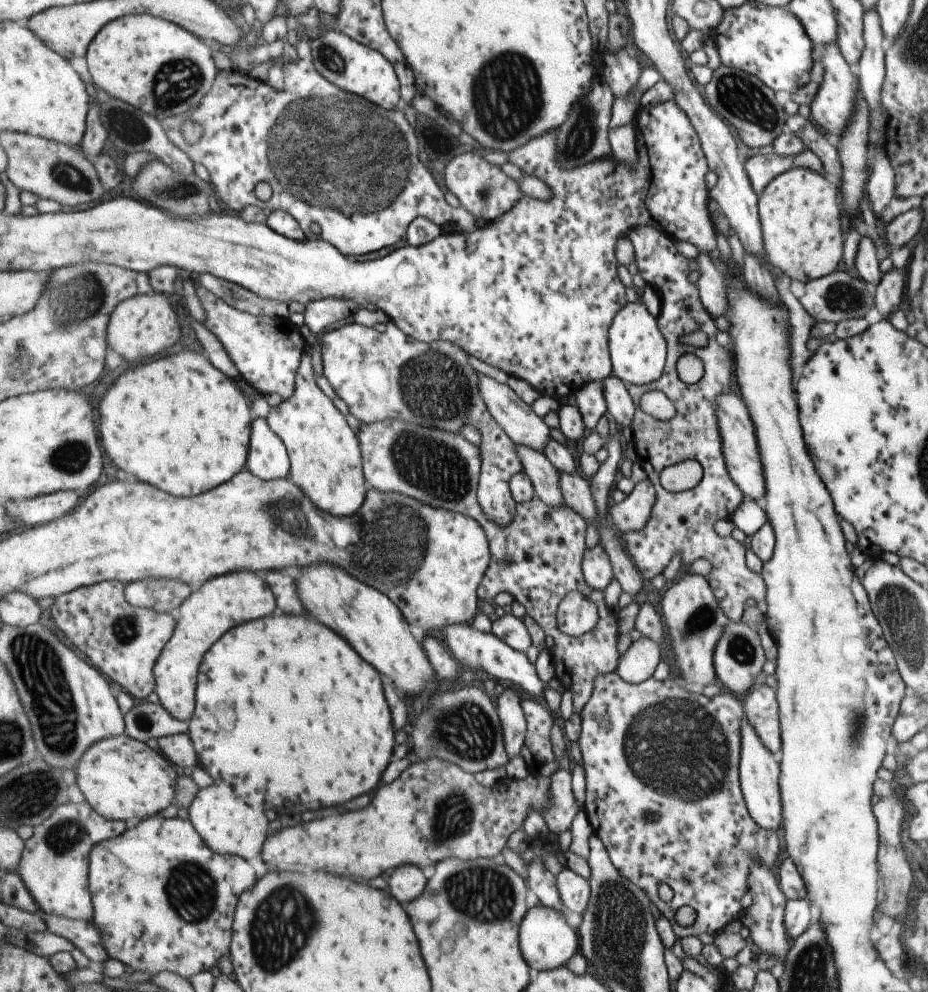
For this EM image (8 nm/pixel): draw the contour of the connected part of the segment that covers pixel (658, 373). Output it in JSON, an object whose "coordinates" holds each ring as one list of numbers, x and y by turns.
{"coordinates":[[642,300,627,302,625,308,613,319,609,331,609,346,612,352,614,374,628,386,648,385,664,375,668,362,668,342,655,318]]}

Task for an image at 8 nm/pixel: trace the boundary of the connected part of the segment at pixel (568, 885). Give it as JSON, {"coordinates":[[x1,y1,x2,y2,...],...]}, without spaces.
{"coordinates":[[566,866,556,877,565,908,583,916,592,902,590,879,585,880]]}

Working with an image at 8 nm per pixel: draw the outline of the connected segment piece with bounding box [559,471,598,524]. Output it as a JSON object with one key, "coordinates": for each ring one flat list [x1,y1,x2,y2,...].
{"coordinates":[[561,471,559,477,566,505,583,515,589,524,598,513,589,479,582,477,581,474,565,471]]}

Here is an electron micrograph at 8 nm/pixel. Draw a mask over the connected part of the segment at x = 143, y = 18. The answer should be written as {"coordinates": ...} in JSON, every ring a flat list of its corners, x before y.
{"coordinates":[[150,14,124,16,109,23,89,45,86,60,97,90,155,115,160,122,174,116,185,118,192,108,199,107,221,70,203,39]]}

